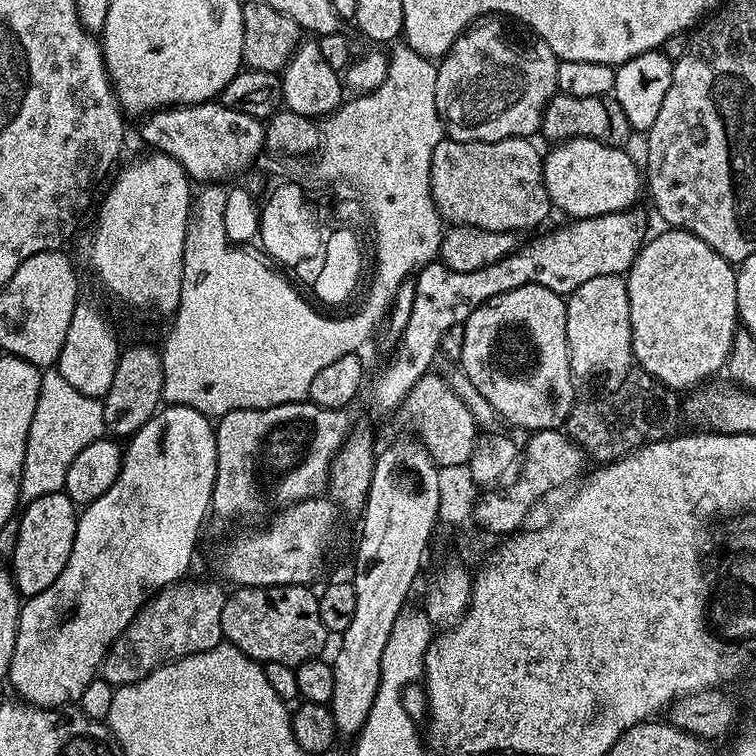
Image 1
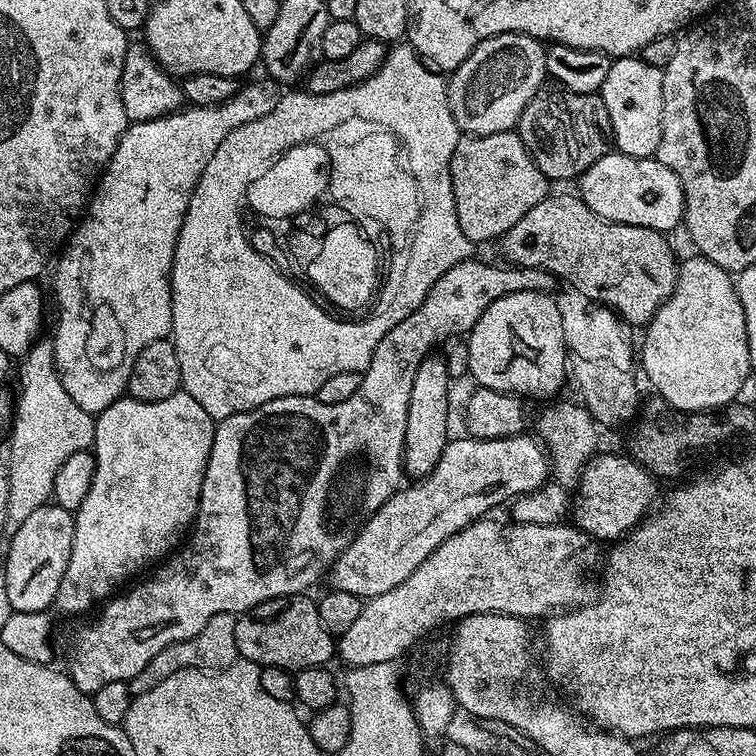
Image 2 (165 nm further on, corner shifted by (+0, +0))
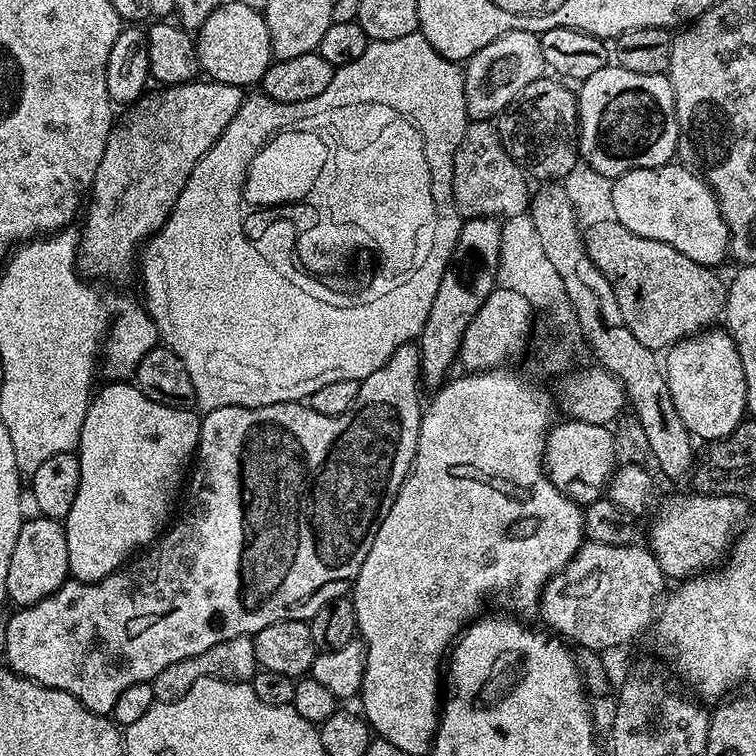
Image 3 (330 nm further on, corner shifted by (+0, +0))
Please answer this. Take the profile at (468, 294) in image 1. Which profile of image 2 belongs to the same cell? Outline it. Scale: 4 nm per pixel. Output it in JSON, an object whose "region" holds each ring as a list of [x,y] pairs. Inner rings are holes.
{"region":[[[479,258],[463,260],[458,262],[458,266],[450,266],[450,270],[446,270],[446,274],[442,274],[442,278],[438,278],[438,282],[434,282],[434,286],[430,288],[430,294],[426,294],[422,306],[418,306],[418,310],[414,310],[414,314],[402,318],[402,322],[398,322],[398,326],[391,328],[386,334],[386,338],[382,338],[382,342],[378,342],[378,346],[374,350],[374,358],[370,358],[370,366],[364,369],[360,377],[358,391],[351,398],[346,398],[346,402],[326,406],[322,402],[318,402],[315,396],[283,396],[282,398],[274,398],[249,412],[239,412],[230,418],[219,421],[216,424],[214,446],[210,446],[206,474],[202,478],[200,501],[198,502],[194,527],[187,537],[187,540],[189,539],[188,545],[186,545],[186,540],[183,547],[173,551],[163,561],[160,567],[164,568],[157,567],[155,569],[157,572],[149,580],[142,581],[129,596],[113,595],[99,609],[99,612],[101,611],[100,621],[97,624],[84,624],[73,634],[72,641],[68,644],[66,671],[74,682],[74,686],[78,686],[78,690],[91,694],[102,690],[102,686],[108,685],[109,682],[122,682],[123,680],[131,682],[139,672],[146,670],[146,662],[150,662],[150,658],[154,658],[154,654],[166,650],[166,646],[194,638],[206,627],[210,618],[214,618],[214,614],[226,614],[227,612],[243,614],[249,612],[254,606],[258,606],[262,602],[270,602],[274,598],[307,593],[312,590],[308,588],[314,587],[323,576],[325,579],[329,575],[333,562],[352,545],[352,539],[356,537],[360,525],[368,517],[373,516],[401,487],[400,476],[405,475],[404,439],[406,438],[406,410],[410,410],[410,390],[414,387],[414,374],[418,374],[418,366],[427,356],[433,355],[435,348],[432,347],[435,344],[436,347],[443,345],[446,340],[460,338],[471,332],[473,326],[478,322],[478,318],[482,318],[486,306],[490,306],[490,302],[494,302],[506,294],[514,294],[515,292],[551,293],[552,287],[557,287],[556,277],[551,276],[541,268],[503,267],[498,268],[494,264],[483,264]]]}

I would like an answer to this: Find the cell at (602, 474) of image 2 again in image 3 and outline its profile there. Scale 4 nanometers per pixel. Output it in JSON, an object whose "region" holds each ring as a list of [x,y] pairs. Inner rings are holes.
{"region":[[[691,494],[692,496],[668,496],[664,501],[659,501],[660,509],[652,520],[652,529],[647,529],[647,547],[654,554],[660,569],[665,577],[680,576],[676,578],[688,578],[693,574],[699,574],[713,566],[719,565],[727,557],[742,525],[749,519],[749,501],[740,496],[706,496],[703,494]]]}

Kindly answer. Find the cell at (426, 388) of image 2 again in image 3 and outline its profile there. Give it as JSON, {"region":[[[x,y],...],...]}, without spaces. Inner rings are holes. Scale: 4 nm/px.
{"region":[[[490,216],[463,221],[452,261],[444,271],[442,282],[438,282],[434,306],[430,306],[430,314],[426,314],[426,326],[418,337],[420,374],[423,383],[427,387],[429,384],[432,390],[439,389],[445,383],[452,363],[457,363],[466,330],[470,322],[474,322],[474,314],[482,310],[482,302],[486,302],[486,298],[490,298],[490,294],[497,288],[501,225],[499,219]]]}

